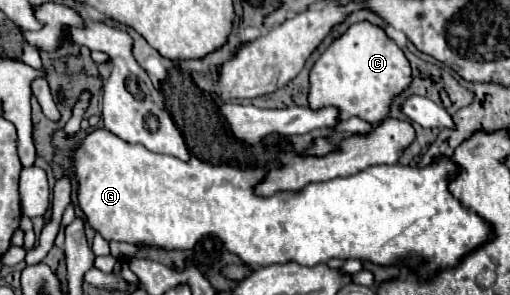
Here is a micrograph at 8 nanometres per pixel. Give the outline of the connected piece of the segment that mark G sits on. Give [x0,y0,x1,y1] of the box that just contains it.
[70,128,490,278]

